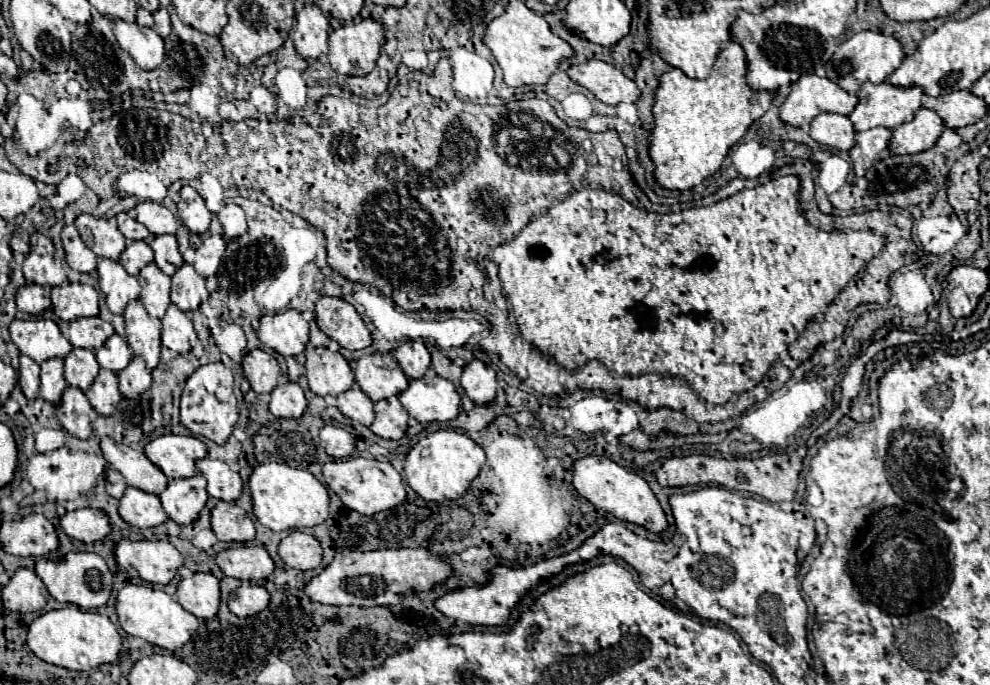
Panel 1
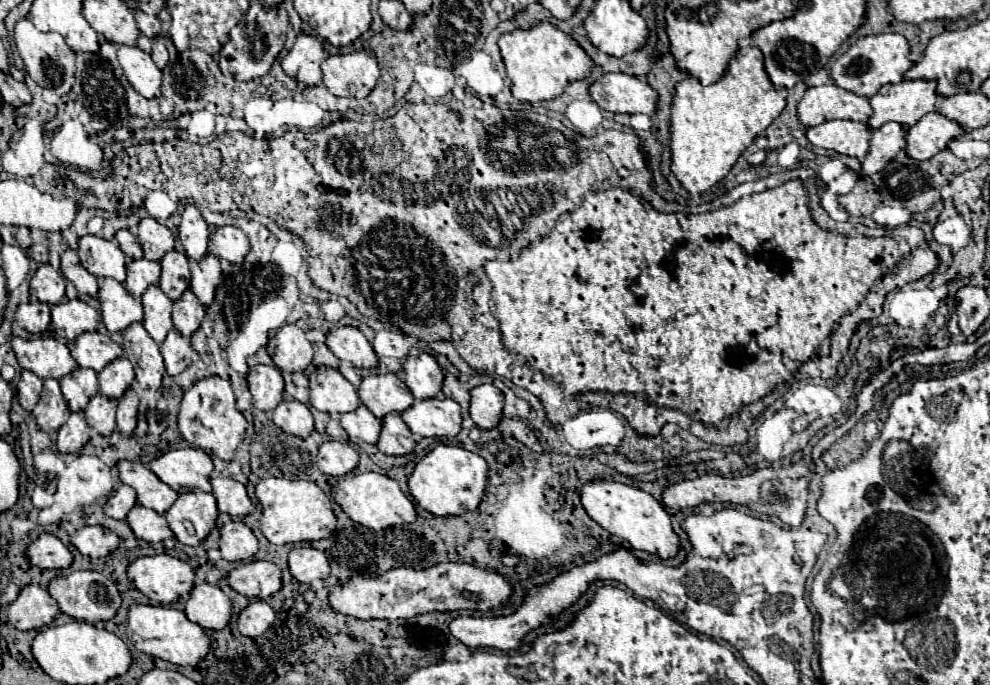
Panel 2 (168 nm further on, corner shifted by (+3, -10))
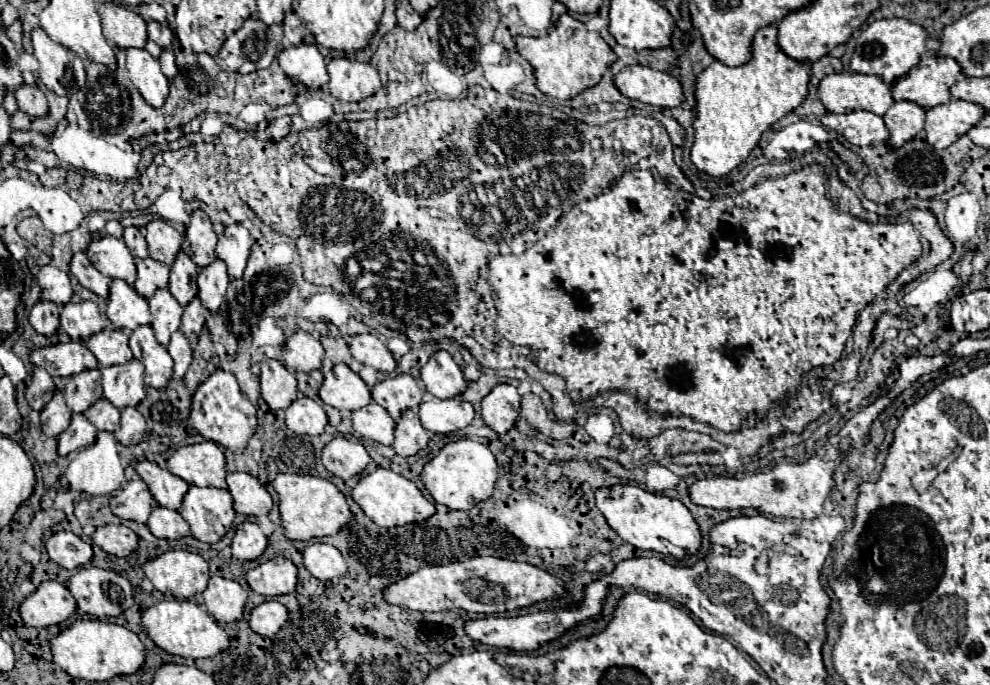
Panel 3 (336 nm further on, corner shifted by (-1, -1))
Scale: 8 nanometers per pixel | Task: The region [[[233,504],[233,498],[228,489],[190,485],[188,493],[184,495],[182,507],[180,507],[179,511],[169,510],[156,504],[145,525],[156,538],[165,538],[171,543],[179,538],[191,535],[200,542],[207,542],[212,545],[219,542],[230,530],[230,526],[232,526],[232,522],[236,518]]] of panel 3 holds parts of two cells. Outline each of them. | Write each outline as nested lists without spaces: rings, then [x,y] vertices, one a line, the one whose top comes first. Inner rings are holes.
[[[190,485],[179,514],[188,522],[191,536],[216,544],[230,530],[236,511],[228,489]]]
[[[157,504],[154,505],[145,525],[156,538],[165,538],[171,543],[191,535],[190,526],[179,511],[169,510]]]

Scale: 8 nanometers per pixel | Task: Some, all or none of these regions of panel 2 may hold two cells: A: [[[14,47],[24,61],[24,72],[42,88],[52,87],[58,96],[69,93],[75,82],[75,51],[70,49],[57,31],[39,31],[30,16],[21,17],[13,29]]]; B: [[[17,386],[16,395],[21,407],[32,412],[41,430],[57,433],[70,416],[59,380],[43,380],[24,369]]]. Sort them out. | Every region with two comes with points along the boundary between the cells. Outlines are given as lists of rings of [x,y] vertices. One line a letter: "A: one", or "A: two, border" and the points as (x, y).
A: one
B: two, border (43, 380), (39, 398), (31, 411)

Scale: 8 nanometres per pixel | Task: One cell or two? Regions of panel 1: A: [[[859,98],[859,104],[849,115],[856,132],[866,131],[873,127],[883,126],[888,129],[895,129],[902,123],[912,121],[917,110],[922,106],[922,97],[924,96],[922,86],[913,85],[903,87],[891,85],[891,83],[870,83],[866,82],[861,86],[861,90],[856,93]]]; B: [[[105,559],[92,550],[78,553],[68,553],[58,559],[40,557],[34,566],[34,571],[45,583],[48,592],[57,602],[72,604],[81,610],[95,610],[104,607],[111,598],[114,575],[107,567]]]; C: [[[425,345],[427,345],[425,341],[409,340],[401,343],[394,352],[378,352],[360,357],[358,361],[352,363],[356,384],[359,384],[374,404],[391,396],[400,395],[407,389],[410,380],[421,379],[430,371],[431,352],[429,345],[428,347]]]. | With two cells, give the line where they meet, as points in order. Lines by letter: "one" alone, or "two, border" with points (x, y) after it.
A: one
B: one
C: two, border (392, 352), (400, 369), (410, 379)

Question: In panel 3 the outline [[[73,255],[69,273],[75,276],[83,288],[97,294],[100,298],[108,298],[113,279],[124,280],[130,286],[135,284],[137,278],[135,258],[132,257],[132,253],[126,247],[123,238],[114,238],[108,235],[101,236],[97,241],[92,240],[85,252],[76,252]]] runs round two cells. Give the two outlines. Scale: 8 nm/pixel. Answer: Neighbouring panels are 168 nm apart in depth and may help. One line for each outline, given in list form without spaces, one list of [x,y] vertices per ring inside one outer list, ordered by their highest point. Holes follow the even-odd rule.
[[[106,235],[88,245],[85,254],[96,270],[110,279],[124,280],[130,286],[135,284],[137,268],[135,258],[126,247],[123,238]]]
[[[76,252],[73,255],[69,273],[75,276],[83,288],[97,294],[100,298],[107,299],[113,279],[98,272],[85,252]]]

